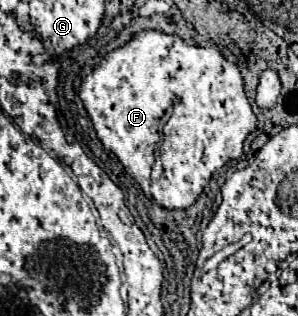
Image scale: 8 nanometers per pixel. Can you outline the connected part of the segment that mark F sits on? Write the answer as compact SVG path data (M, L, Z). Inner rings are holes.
M139 30L133 38L117 50L111 50L91 74L81 82L79 98L93 122L97 138L103 146L113 152L125 170L141 184L145 196L153 206L167 210L187 210L191 208L203 188L209 184L211 174L243 154L245 138L257 130L257 116L251 110L249 96L245 94L243 76L235 62L227 60L219 48L203 48L185 42L177 34L165 34L159 30ZM171 108L171 118L163 126L161 160L163 174L159 180L151 178L155 164L155 148L159 146L159 122L161 116Z

